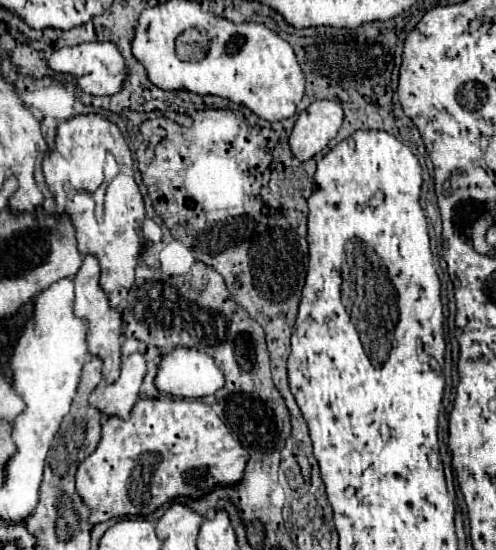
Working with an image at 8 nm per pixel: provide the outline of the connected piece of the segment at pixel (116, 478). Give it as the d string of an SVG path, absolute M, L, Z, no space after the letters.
M139 399L127 421L109 417L103 423L97 449L77 469L77 493L91 509L91 525L113 517L145 517L177 497L201 499L217 487L237 485L247 461L249 453L203 401Z

